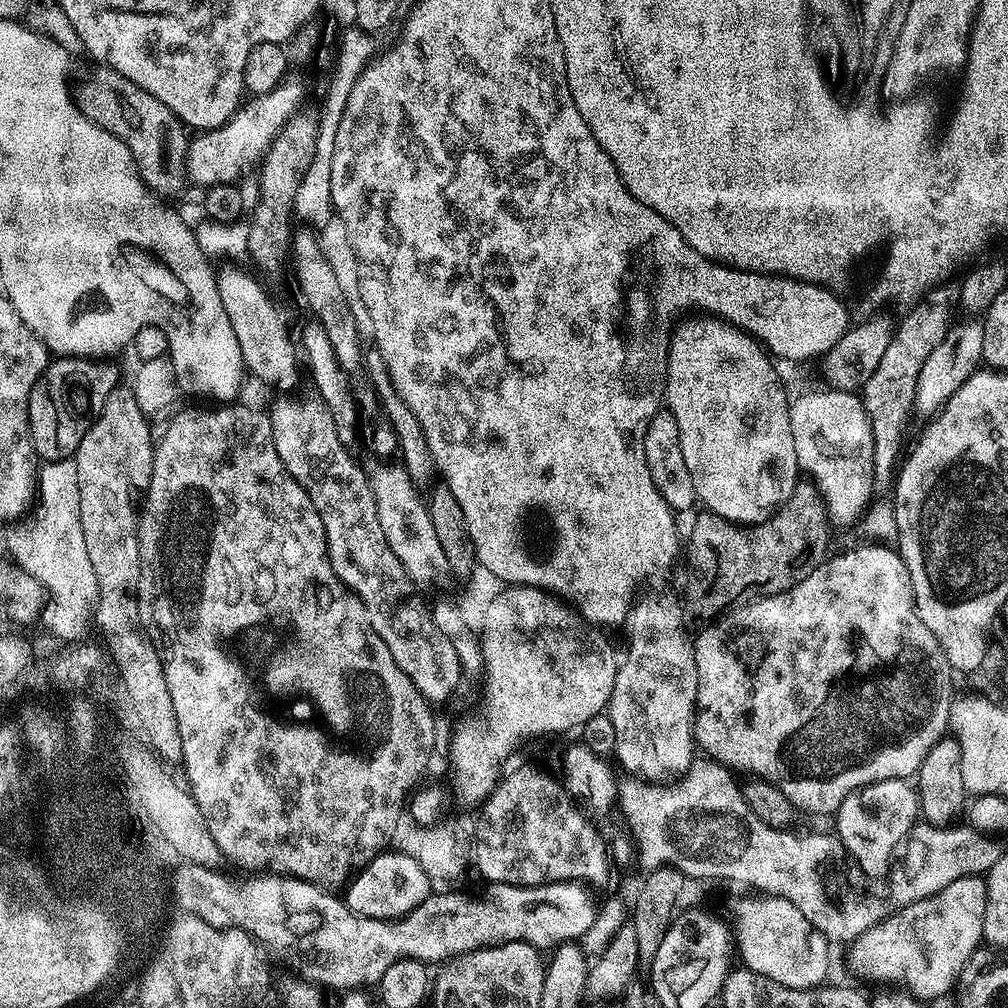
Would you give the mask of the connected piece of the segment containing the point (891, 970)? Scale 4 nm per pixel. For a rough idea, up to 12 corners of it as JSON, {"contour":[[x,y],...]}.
{"contour":[[984,876],[847,945],[860,980],[931,1002],[981,947]]}

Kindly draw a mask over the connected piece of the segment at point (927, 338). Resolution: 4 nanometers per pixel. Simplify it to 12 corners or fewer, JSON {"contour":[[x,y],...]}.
{"contour":[[931,288],[895,325],[862,390],[874,476],[893,475],[927,356],[958,316]]}

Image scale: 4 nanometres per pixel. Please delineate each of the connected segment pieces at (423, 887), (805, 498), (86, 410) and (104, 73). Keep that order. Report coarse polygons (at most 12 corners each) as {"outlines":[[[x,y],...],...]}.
{"outlines":[[[385,850],[353,875],[350,911],[399,920],[431,886],[415,857]],[[816,485],[767,520],[688,532],[685,621],[790,590],[824,563]],[[49,359],[28,399],[37,457],[73,459],[120,383],[112,362]],[[107,66],[74,103],[161,197],[186,184],[189,133]]]}

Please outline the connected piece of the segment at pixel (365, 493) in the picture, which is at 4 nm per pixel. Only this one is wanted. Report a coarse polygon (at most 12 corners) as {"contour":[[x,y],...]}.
{"contour":[[277,395],[274,446],[334,572],[424,699],[462,681],[319,395]]}

